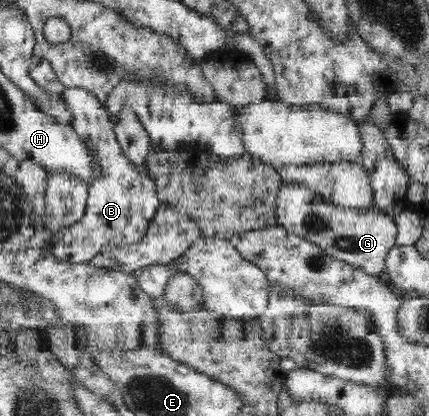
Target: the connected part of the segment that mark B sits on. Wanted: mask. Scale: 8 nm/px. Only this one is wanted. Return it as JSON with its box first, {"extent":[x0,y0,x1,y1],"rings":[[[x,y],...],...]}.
{"extent":[50,87,161,262],"rings":[[[79,87],[66,88],[62,96],[66,98],[68,108],[74,114],[72,127],[89,149],[89,154],[93,155],[100,171],[87,183],[89,194],[82,219],[53,233],[50,247],[60,260],[83,262],[91,260],[109,247],[137,242],[145,234],[149,221],[161,201],[156,182],[149,173],[144,172],[144,168],[138,168],[124,154],[116,138],[114,118],[106,108],[105,102],[100,102],[92,91]]]}

